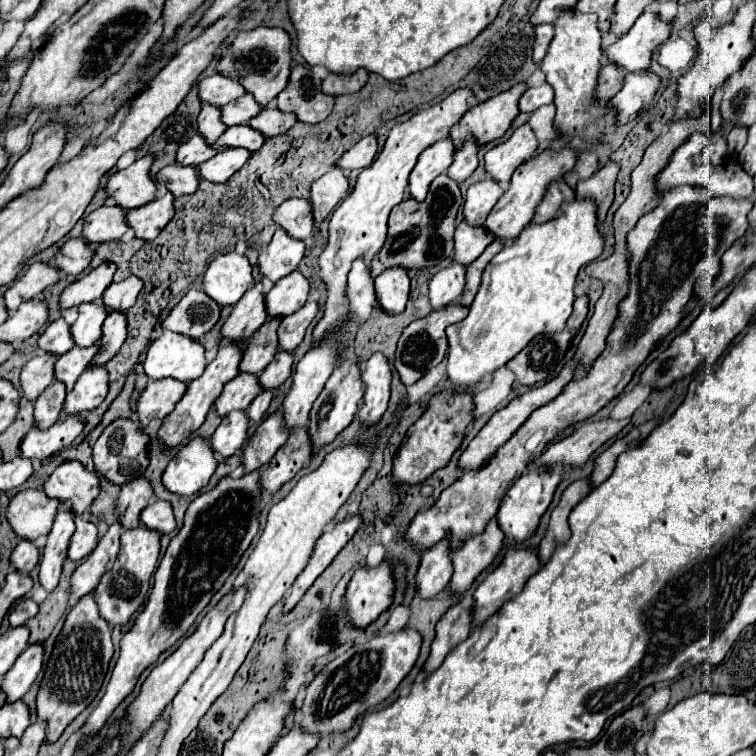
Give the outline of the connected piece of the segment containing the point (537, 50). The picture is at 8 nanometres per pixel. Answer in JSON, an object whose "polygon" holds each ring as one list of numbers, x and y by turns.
{"polygon":[[536,25,534,27,536,31,536,41,534,41,534,53,532,53,532,61,534,63,540,63,546,55,546,49,548,49,548,43,552,41,552,35,554,35,554,27,550,25]]}

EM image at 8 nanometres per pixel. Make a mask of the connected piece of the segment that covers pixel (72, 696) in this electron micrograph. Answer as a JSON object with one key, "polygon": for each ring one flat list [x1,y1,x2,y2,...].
{"polygon":[[86,595,84,599,80,599,76,607,68,613,64,627,56,637,52,655,48,659,36,695,36,717,38,721,46,721,48,725,46,743,54,743,62,735,62,731,72,723,72,719,78,717,100,691,108,671,108,663,114,655,110,633,112,629,98,615,94,595]]}

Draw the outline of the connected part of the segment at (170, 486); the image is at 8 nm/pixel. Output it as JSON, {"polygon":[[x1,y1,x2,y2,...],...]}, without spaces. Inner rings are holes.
{"polygon":[[196,437,168,463,162,473,162,483,170,493,194,495,208,485,216,465,218,463,212,455,212,447,208,447,208,441]]}

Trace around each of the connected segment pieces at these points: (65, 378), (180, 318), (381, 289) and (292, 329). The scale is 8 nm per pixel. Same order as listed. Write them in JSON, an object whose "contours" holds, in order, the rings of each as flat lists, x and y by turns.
{"contours":[[[98,345,92,347,74,347,68,353,64,353,56,363,54,363,54,377,66,385,68,391,72,391,76,379,86,371,88,363,96,355]],[[190,289,170,311,170,315,162,321,162,329,170,329,190,339,198,339,216,325,218,317,218,303,210,299,204,291]],[[400,267,384,269,376,279,376,301,386,313,402,313,410,293,408,271,400,271]],[[306,303,302,309,298,309,296,313,284,317,280,321,278,327,278,347,282,351,294,351,306,333,306,327,310,325,310,321,316,317,316,303]]]}

